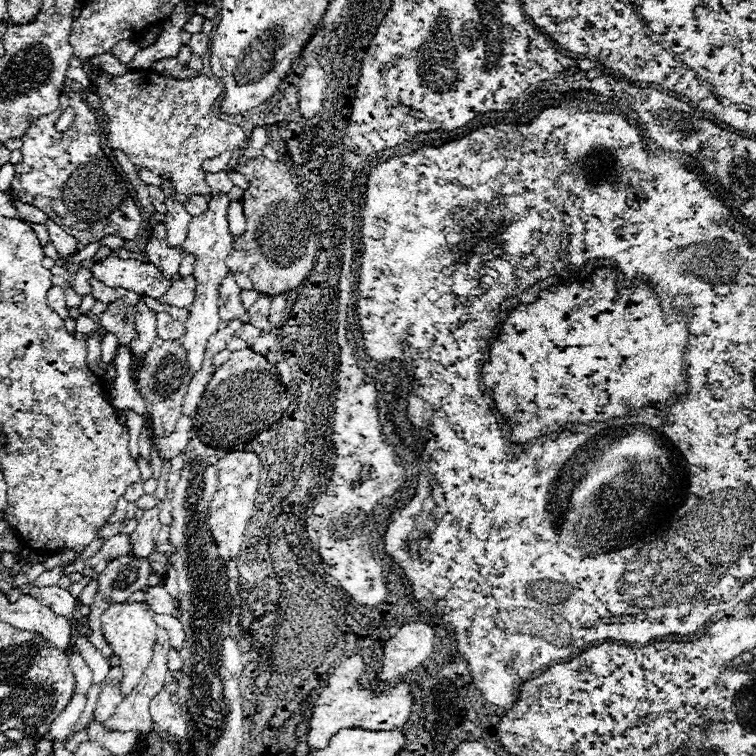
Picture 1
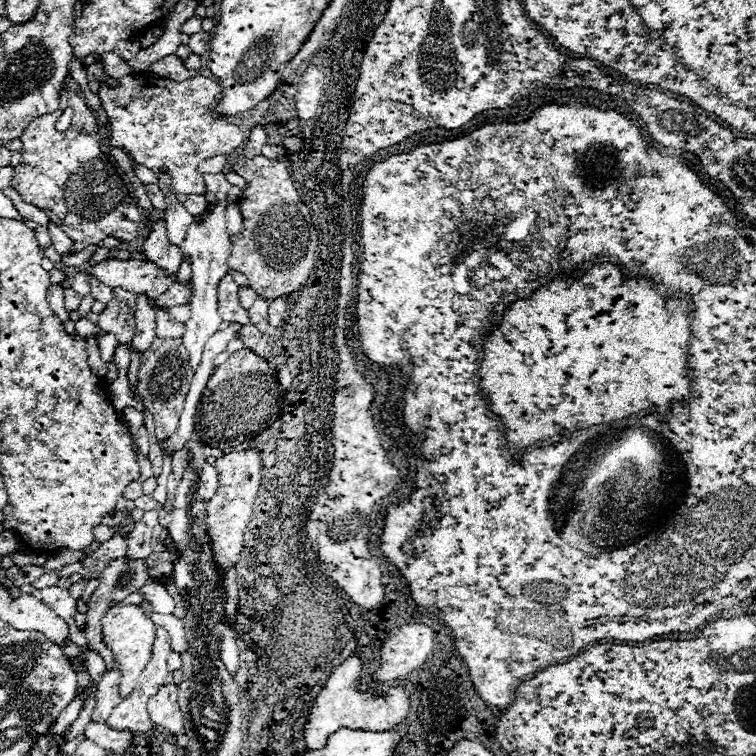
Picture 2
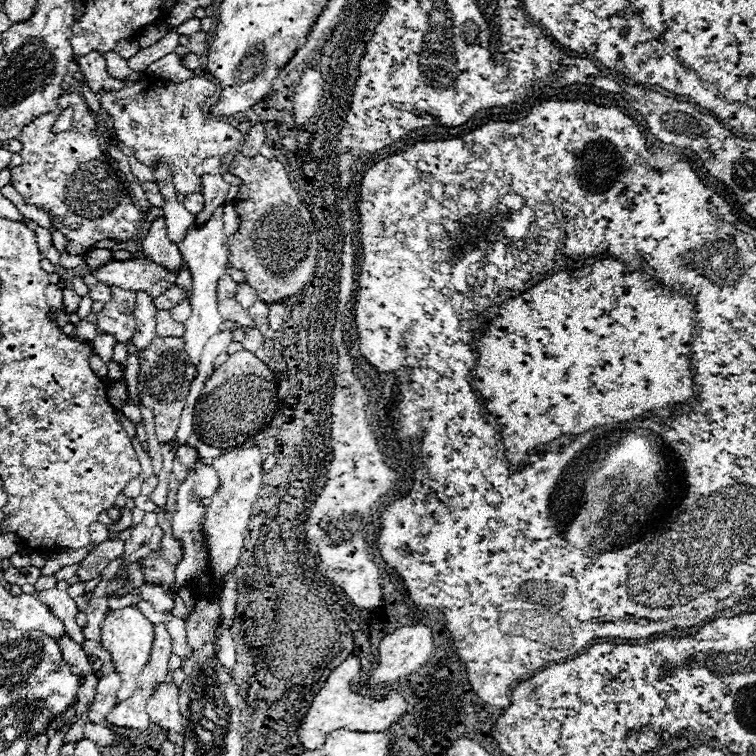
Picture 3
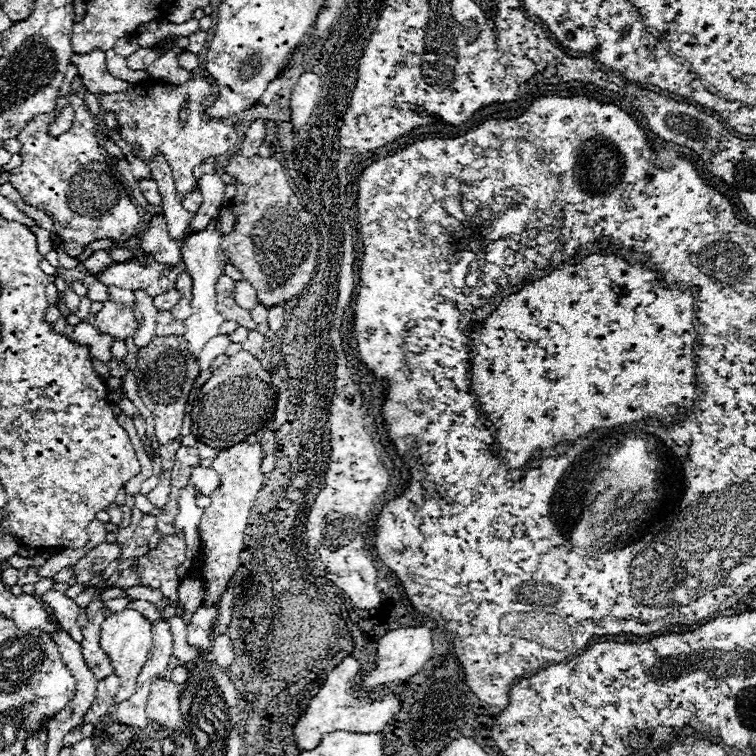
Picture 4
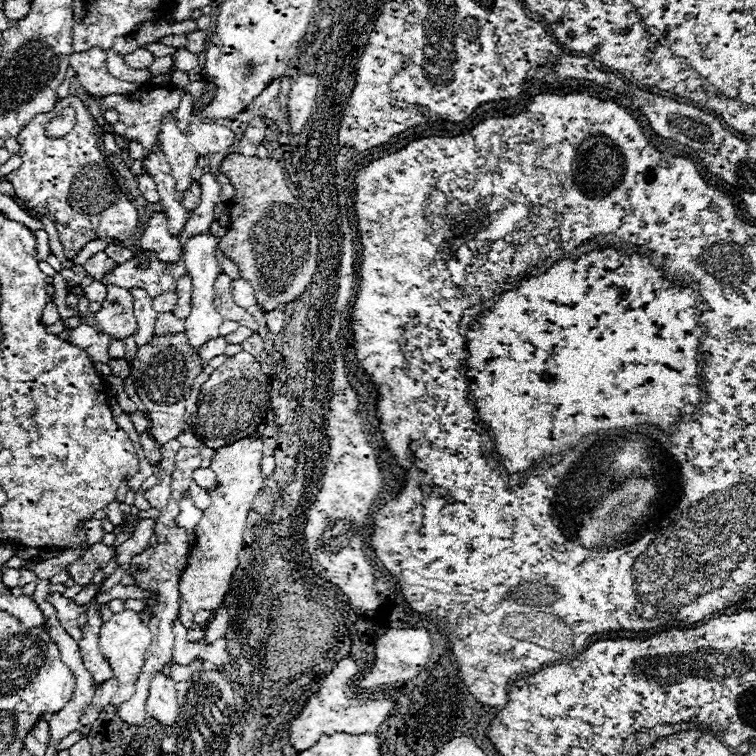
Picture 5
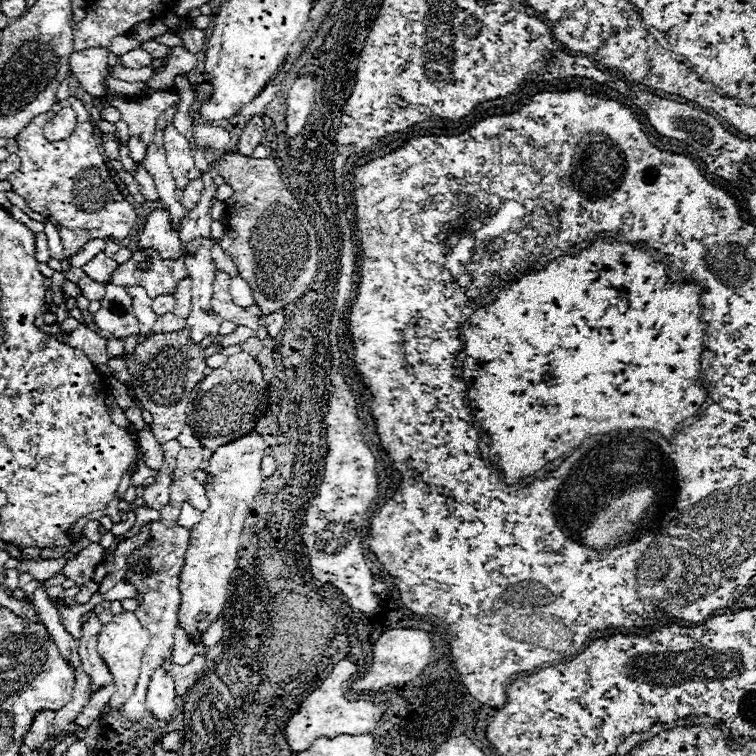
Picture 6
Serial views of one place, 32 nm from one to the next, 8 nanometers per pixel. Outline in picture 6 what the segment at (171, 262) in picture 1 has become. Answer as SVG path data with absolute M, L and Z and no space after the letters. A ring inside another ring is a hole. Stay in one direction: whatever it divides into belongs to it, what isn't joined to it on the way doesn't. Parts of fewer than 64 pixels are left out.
M166 210L150 212L140 234L140 248L154 248L164 256L164 260L178 260L178 256L182 256L178 232L172 232L170 216Z

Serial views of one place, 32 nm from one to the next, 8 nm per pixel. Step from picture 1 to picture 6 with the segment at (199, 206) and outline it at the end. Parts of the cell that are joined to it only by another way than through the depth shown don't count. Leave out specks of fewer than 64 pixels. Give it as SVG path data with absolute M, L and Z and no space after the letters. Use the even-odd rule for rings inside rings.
M198 178L198 180L190 180L190 184L188 184L188 188L182 192L182 206L186 208L186 210L192 210L192 208L196 208L196 204L198 204L198 200L200 200L200 194L202 194L202 180Z

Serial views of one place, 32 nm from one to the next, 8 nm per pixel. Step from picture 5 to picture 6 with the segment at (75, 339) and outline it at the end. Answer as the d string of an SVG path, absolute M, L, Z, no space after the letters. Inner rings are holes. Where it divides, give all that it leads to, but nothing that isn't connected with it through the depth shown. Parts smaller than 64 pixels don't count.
M80 326L76 328L72 334L68 334L66 344L82 350L92 364L106 364L110 360L108 352L106 352L106 342L108 338L102 338L100 334L96 334L92 328L88 326Z

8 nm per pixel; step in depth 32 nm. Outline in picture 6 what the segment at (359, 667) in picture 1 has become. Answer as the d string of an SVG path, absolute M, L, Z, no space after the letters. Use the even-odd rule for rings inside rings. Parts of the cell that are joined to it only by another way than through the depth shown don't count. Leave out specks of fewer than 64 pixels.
M348 658L340 660L332 672L326 676L320 688L316 688L302 704L300 710L288 720L284 732L288 738L288 746L294 752L302 752L314 744L320 736L338 736L338 734L368 734L376 728L382 714L388 710L388 702L368 702L368 700L346 700L344 690L348 680L356 674L356 664Z

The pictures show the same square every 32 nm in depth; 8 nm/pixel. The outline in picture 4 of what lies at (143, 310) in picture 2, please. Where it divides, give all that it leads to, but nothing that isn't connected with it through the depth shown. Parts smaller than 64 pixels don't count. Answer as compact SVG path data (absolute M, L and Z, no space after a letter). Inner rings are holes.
M136 290L136 318L138 318L138 332L134 332L134 344L144 348L156 336L156 314L158 310L152 304L152 296L142 290Z

